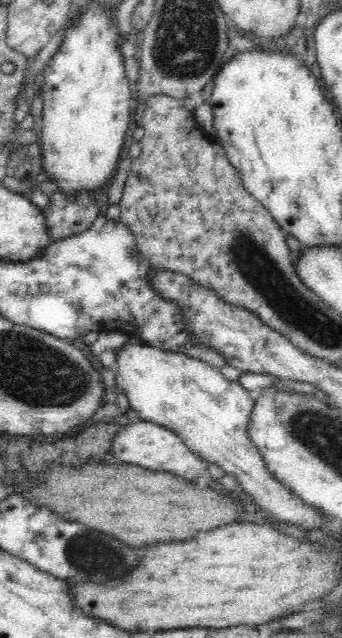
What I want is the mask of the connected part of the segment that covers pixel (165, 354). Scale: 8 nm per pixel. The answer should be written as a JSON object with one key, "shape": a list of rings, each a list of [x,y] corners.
{"shape":[[[132,340],[114,351],[117,368],[114,379],[117,389],[127,396],[129,408],[137,413],[137,419],[161,424],[175,431],[195,454],[201,455],[207,461],[218,463],[225,472],[235,475],[240,482],[239,487],[252,495],[263,511],[269,513],[270,519],[280,519],[289,523],[301,524],[303,527],[321,525],[323,511],[315,511],[316,507],[307,505],[301,498],[293,495],[266,470],[263,460],[246,436],[247,422],[251,413],[253,396],[236,381],[223,378],[220,370],[196,358],[187,357],[178,352],[163,351],[158,347],[144,343],[134,343]]]}

